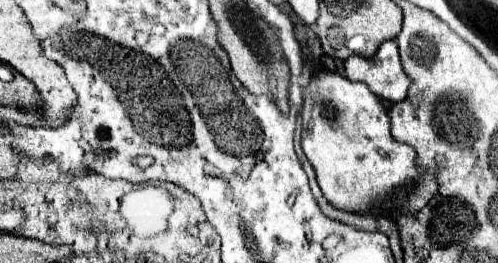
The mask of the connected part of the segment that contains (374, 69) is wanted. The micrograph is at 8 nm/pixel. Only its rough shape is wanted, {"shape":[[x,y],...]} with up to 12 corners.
{"shape":[[395,40],[373,58],[349,56],[345,74],[365,82],[379,98],[407,96]]}

